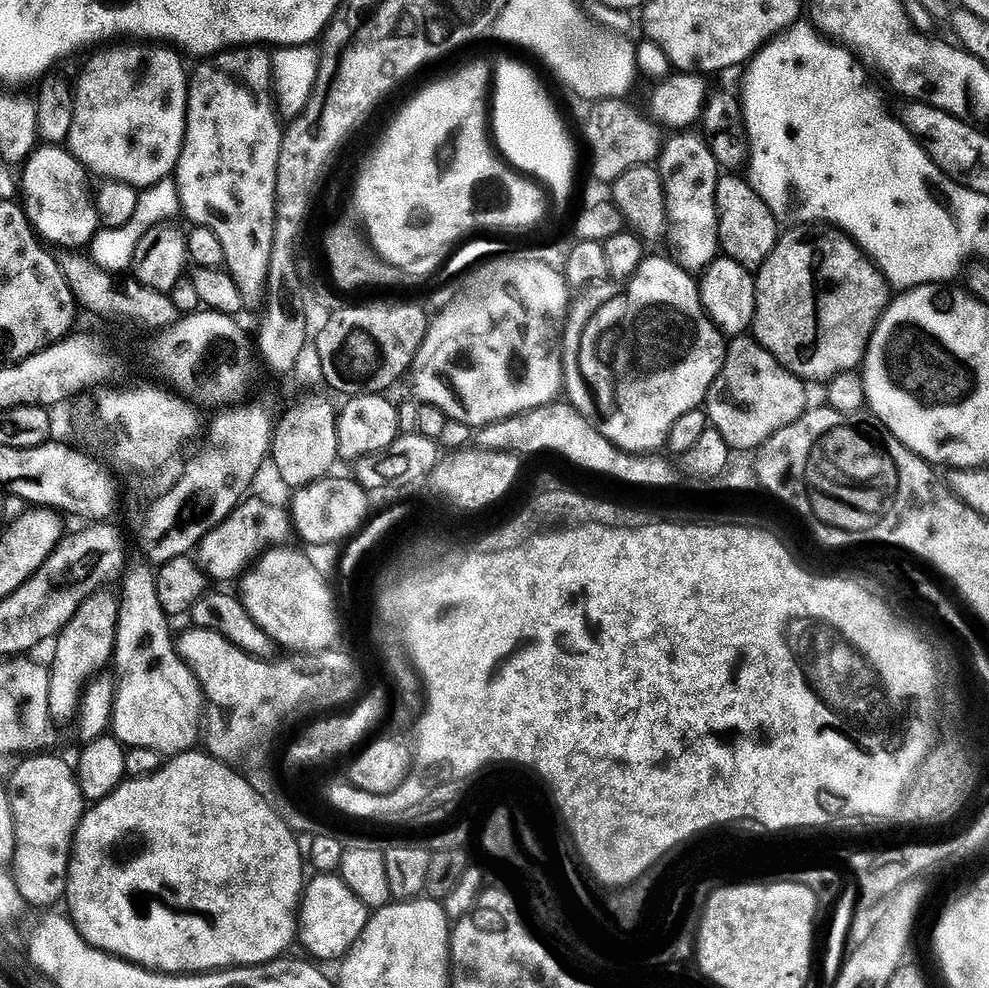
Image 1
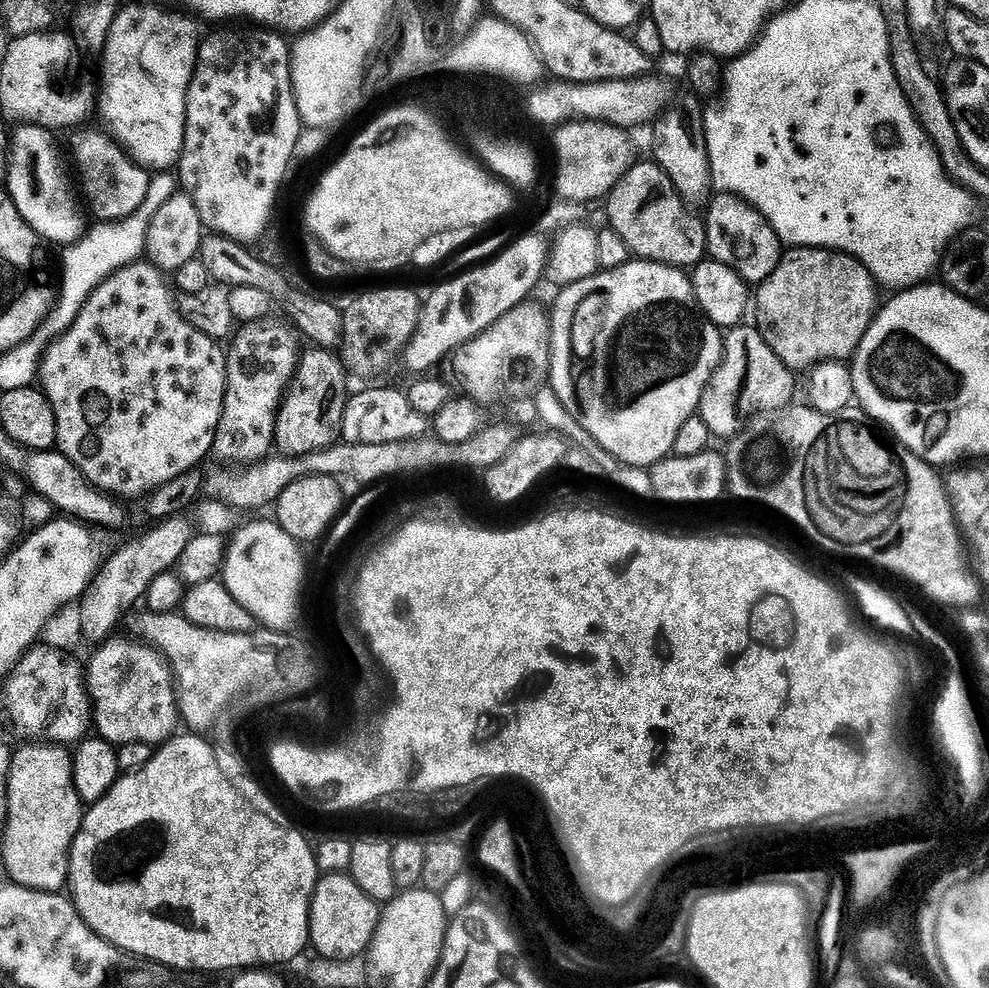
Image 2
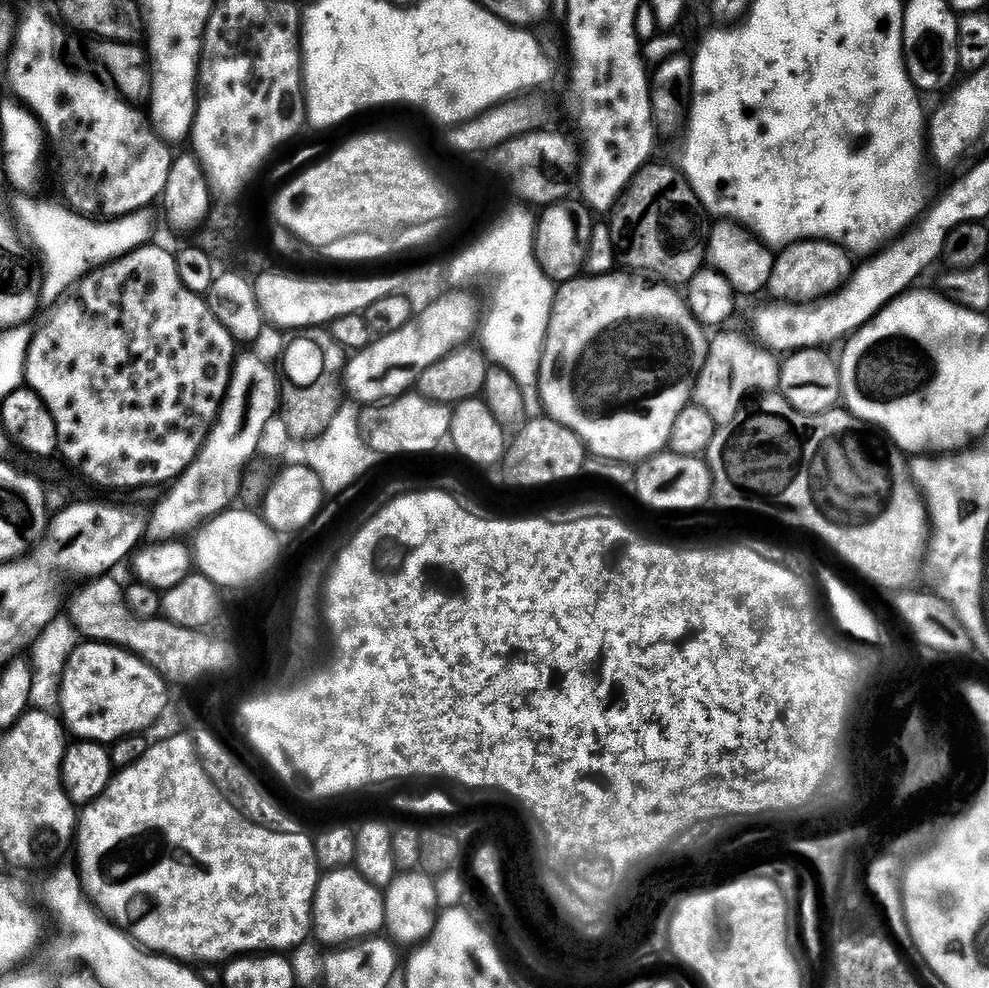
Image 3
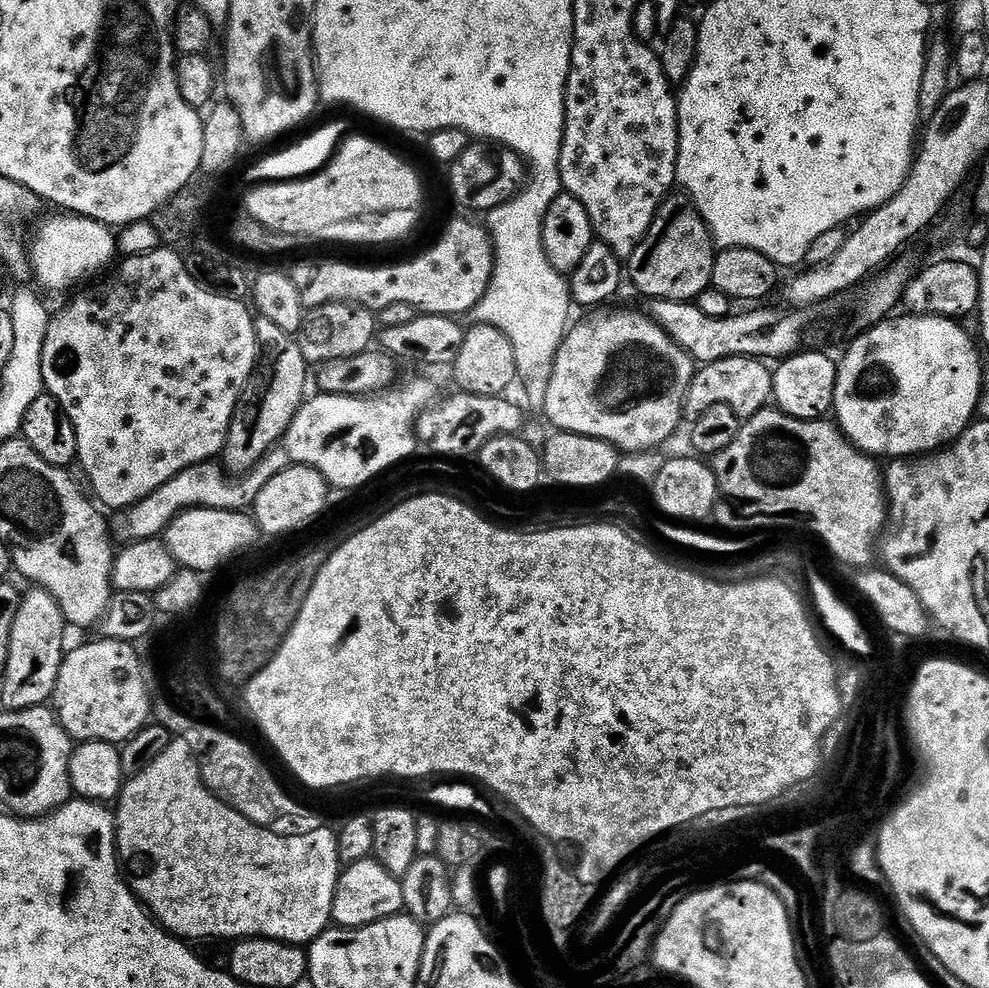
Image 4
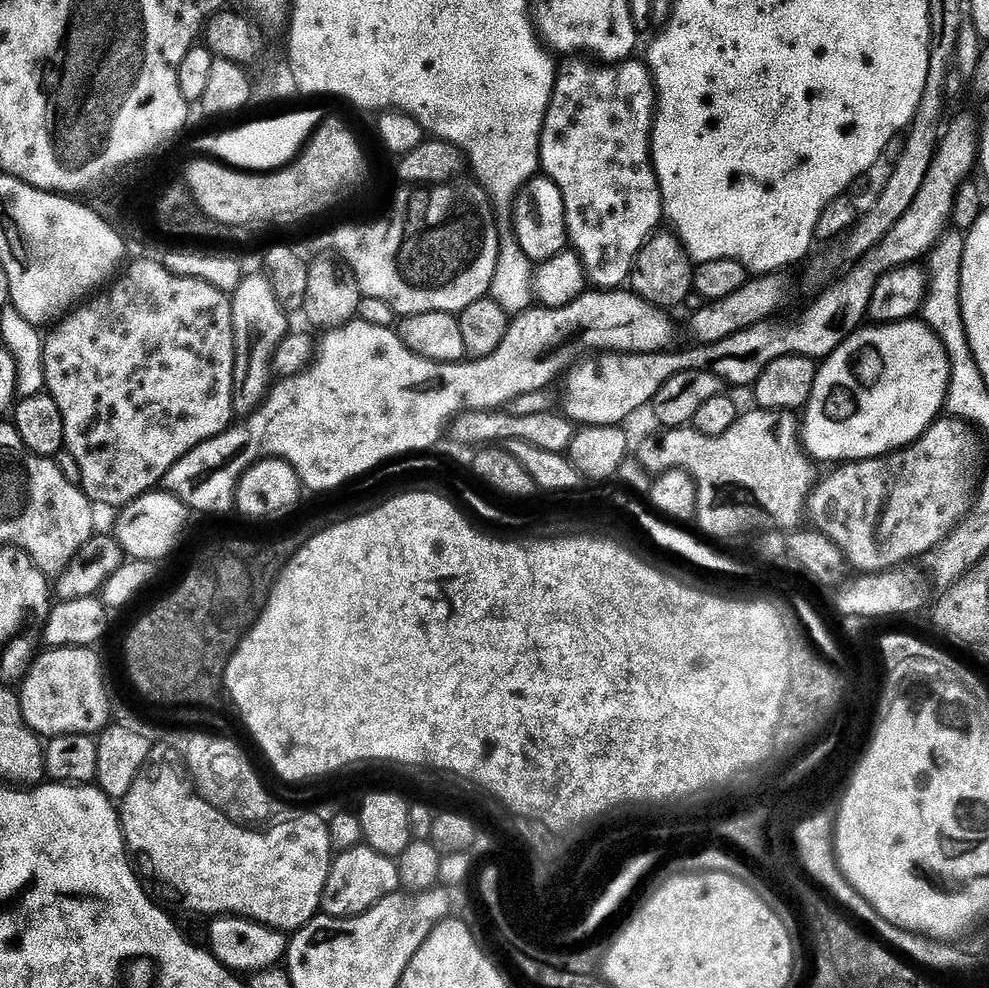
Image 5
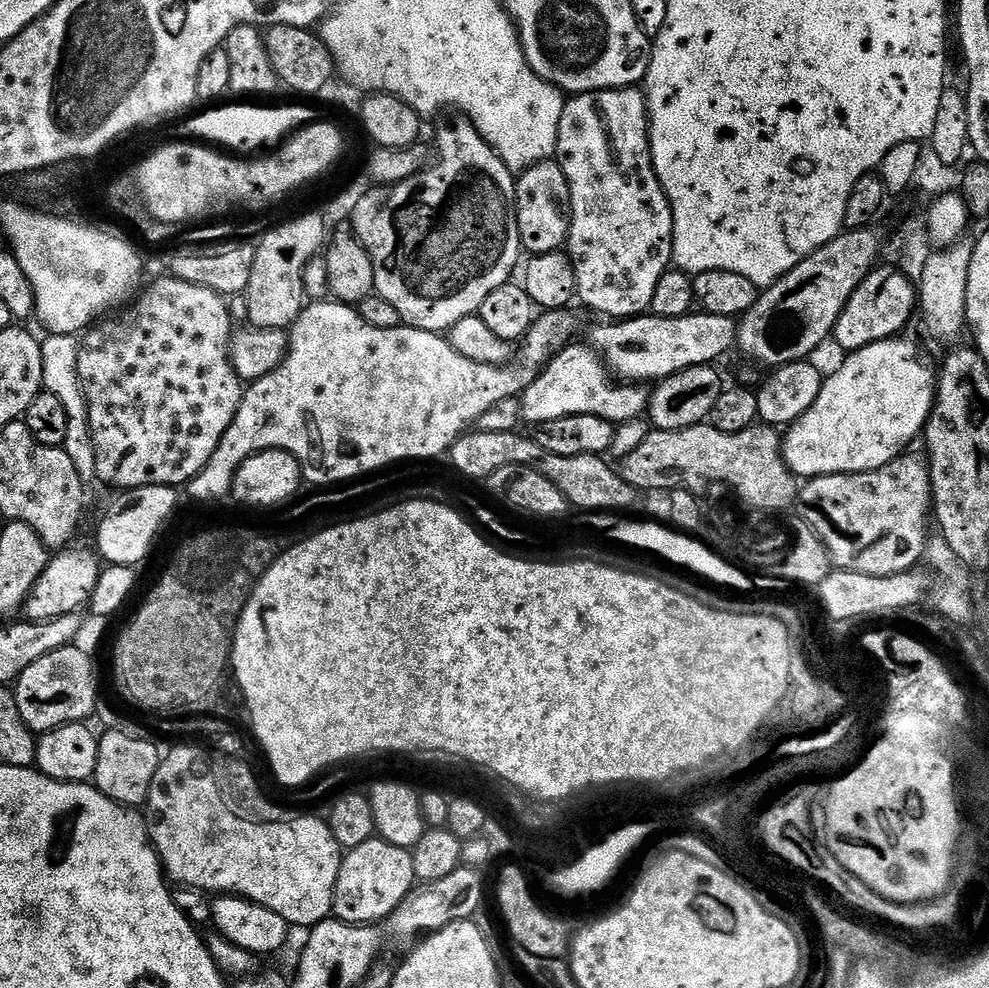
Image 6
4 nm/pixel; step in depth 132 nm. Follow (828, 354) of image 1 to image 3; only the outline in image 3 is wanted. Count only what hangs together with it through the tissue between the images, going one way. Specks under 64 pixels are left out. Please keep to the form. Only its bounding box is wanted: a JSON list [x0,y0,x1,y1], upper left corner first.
[767,240,854,302]

